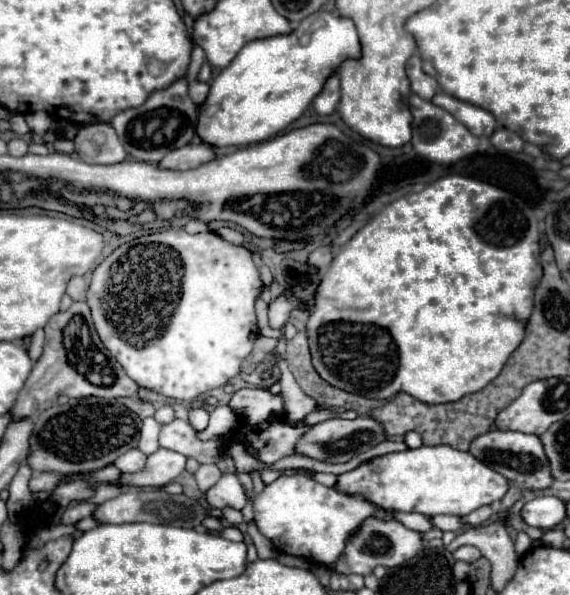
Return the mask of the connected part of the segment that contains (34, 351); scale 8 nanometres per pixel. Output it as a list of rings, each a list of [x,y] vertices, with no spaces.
[[[38,331],[34,336],[35,338],[32,338],[31,346],[28,349],[28,354],[34,361],[36,361],[43,353],[45,340],[41,337],[44,337],[44,334],[44,332]]]

